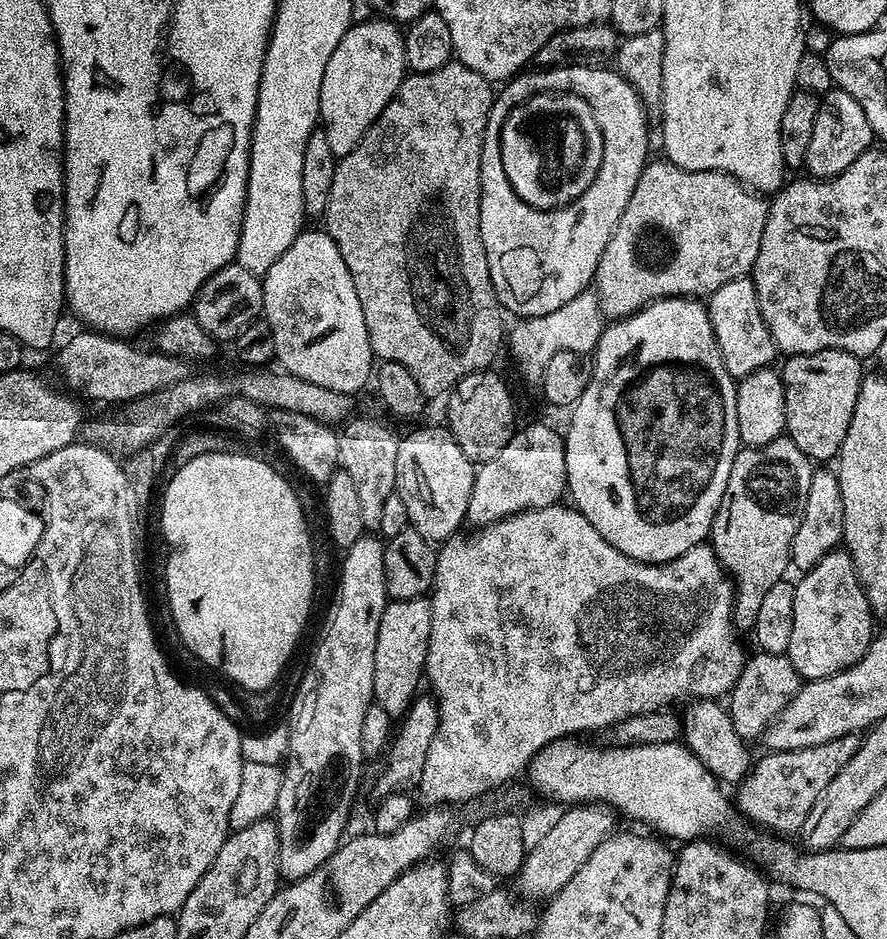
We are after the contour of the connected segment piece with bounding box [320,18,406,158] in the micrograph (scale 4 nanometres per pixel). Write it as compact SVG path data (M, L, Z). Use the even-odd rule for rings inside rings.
M376 18L376 40L364 40L364 88L322 88L320 120L330 142L330 150L339 158L360 145L366 130L394 98L406 75L404 37L401 29L387 18Z

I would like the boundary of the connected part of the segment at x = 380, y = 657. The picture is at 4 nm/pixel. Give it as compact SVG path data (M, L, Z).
M427 599L418 600L392 600L384 608L382 622L378 626L378 642L374 646L374 690L373 701L386 710L386 714L393 718L403 717L413 700L417 699L416 687L422 684L424 676L424 663L426 662L426 650L430 638L430 614L431 603Z

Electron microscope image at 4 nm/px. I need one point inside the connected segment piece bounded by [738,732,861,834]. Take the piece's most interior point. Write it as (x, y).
(782, 786)

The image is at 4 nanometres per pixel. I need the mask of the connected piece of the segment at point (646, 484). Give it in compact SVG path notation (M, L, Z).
M668 296L664 300L656 300L652 304L647 304L645 308L640 309L632 316L626 316L623 320L613 320L601 331L599 340L594 345L596 356L592 360L592 377L588 380L586 390L582 394L582 398L578 398L578 402L572 405L570 415L572 421L568 424L568 432L564 436L564 457L566 458L566 474L568 482L566 485L567 495L572 495L571 503L586 518L586 522L590 522L590 526L594 526L594 530L598 530L598 534L602 534L602 538L606 538L606 542L610 542L610 546L614 546L622 554L626 554L630 558L640 560L643 564L665 564L668 560L678 558L682 554L686 554L686 550L690 550L694 546L705 543L709 539L712 531L712 520L716 516L716 508L722 502L722 494L726 494L726 478L730 478L730 466L734 466L734 458L736 453L742 447L740 439L740 431L738 430L738 410L736 409L736 386L737 381L726 370L726 366L720 357L718 350L718 342L714 338L714 330L710 326L710 318L708 317L708 309L699 299L685 298L683 296Z

